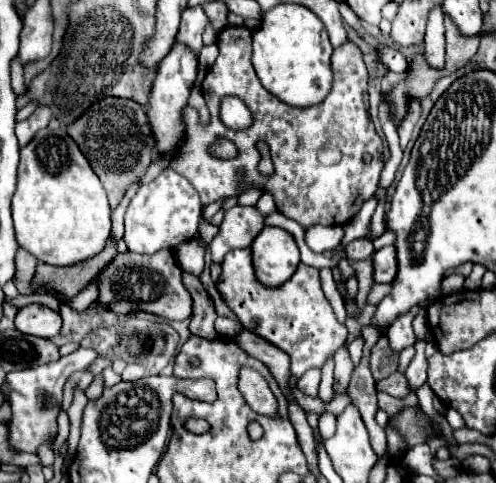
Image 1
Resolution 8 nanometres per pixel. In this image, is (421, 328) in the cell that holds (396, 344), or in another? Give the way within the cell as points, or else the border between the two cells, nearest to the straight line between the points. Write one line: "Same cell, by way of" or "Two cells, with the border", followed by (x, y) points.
Two cells, with the border (416, 340), (416, 335), (414, 334), (413, 329), (413, 320), (419, 314), (419, 312), (421, 312), (421, 310), (425, 309)

